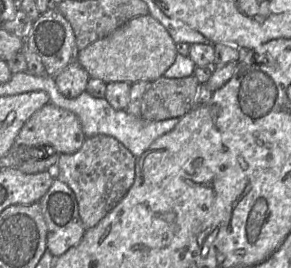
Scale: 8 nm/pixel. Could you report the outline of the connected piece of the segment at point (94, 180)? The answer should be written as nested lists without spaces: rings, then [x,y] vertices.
[[[112,136],[86,137],[81,148],[73,154],[61,154],[54,169],[55,177],[66,183],[74,192],[78,212],[85,230],[98,224],[126,195],[135,179],[136,157]]]

